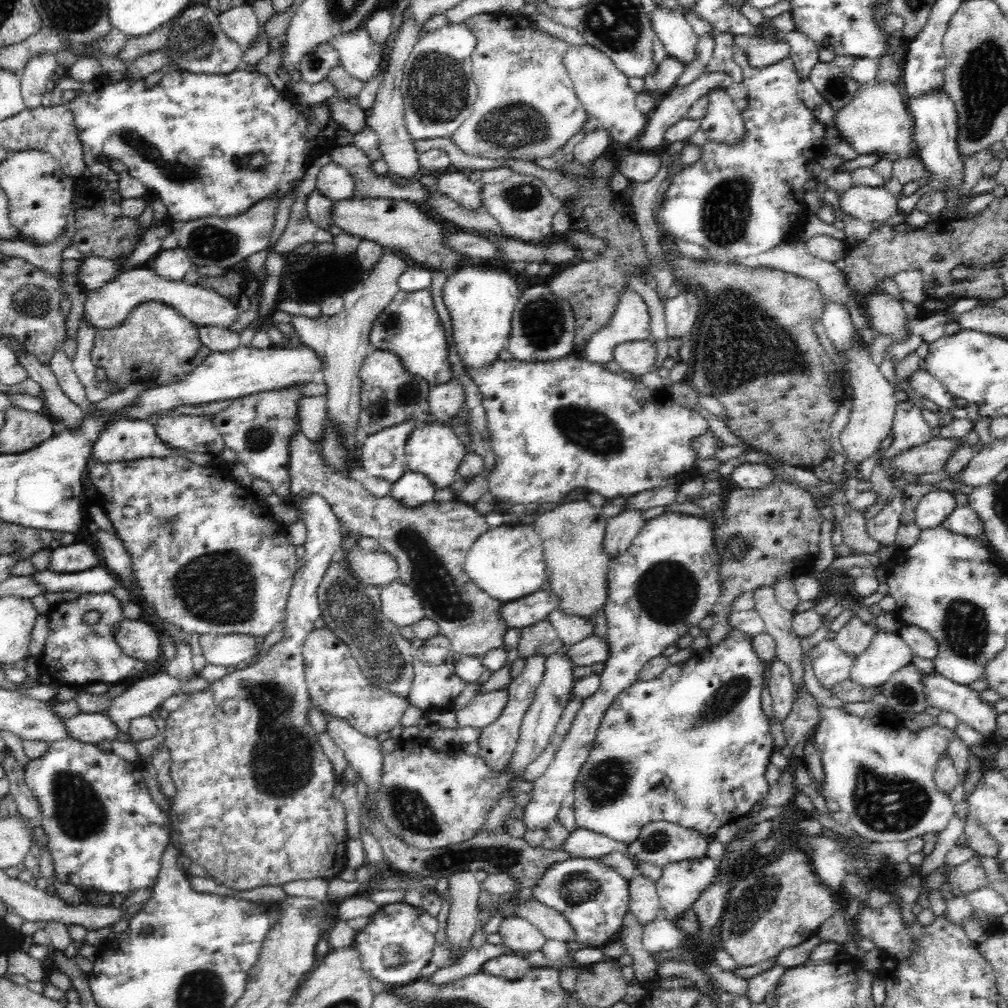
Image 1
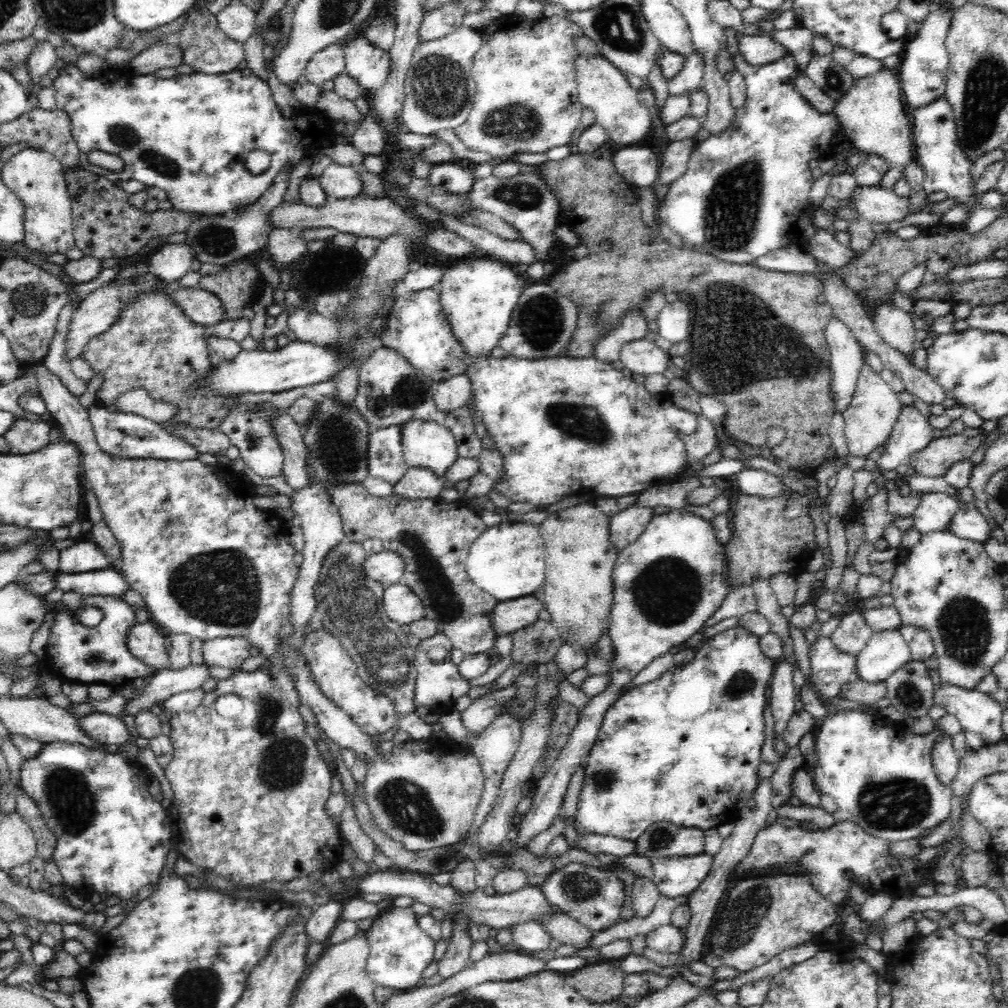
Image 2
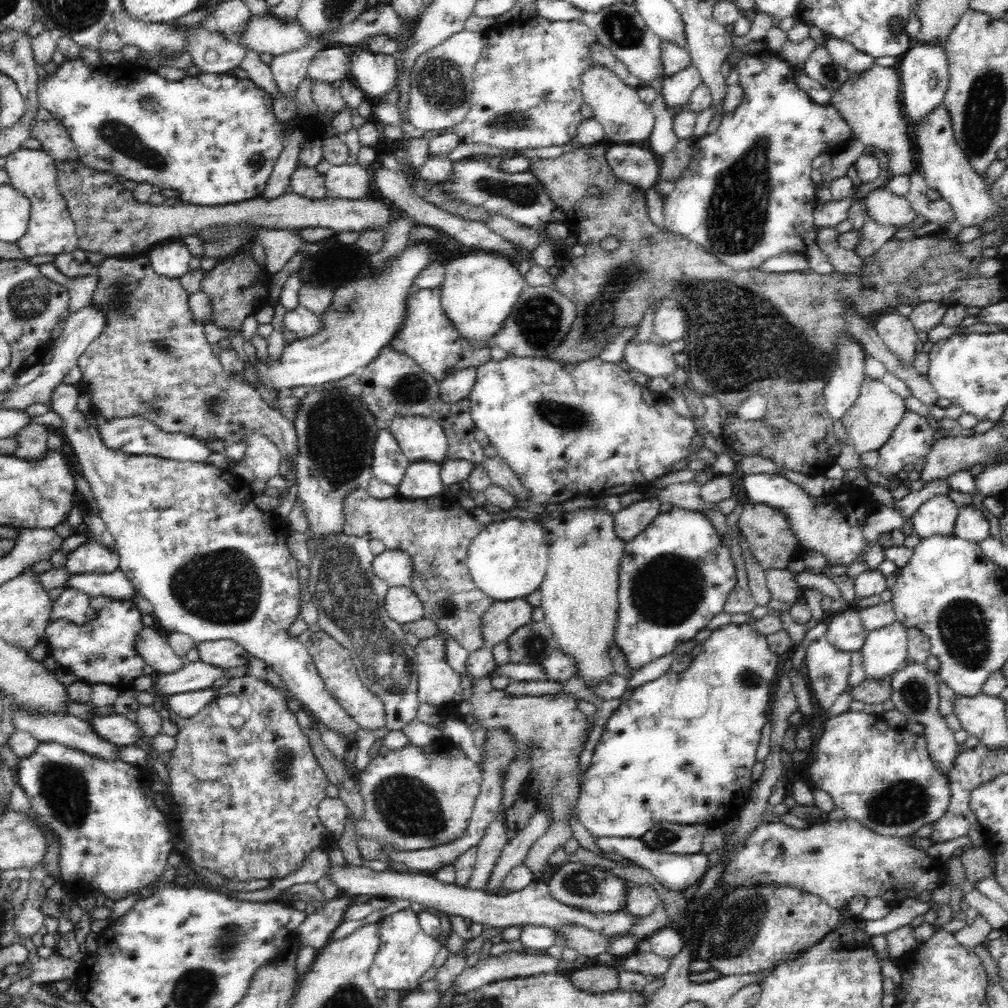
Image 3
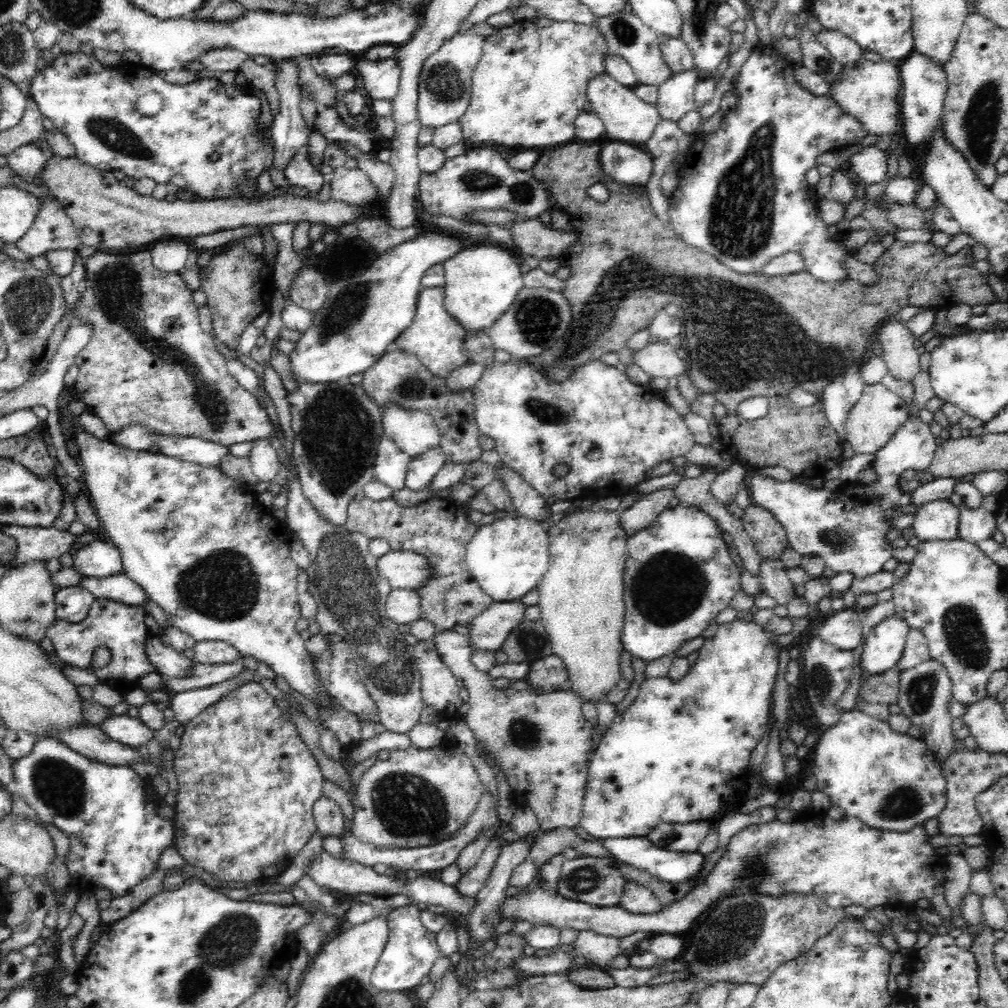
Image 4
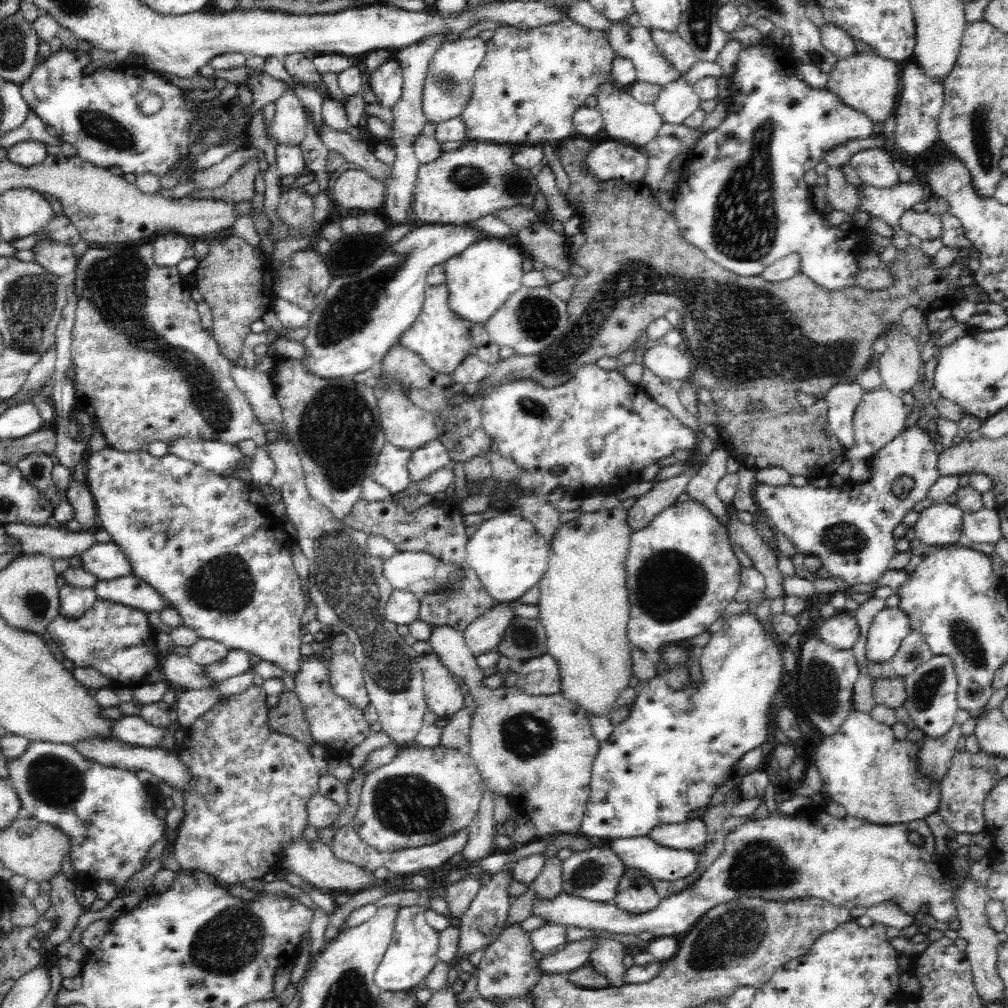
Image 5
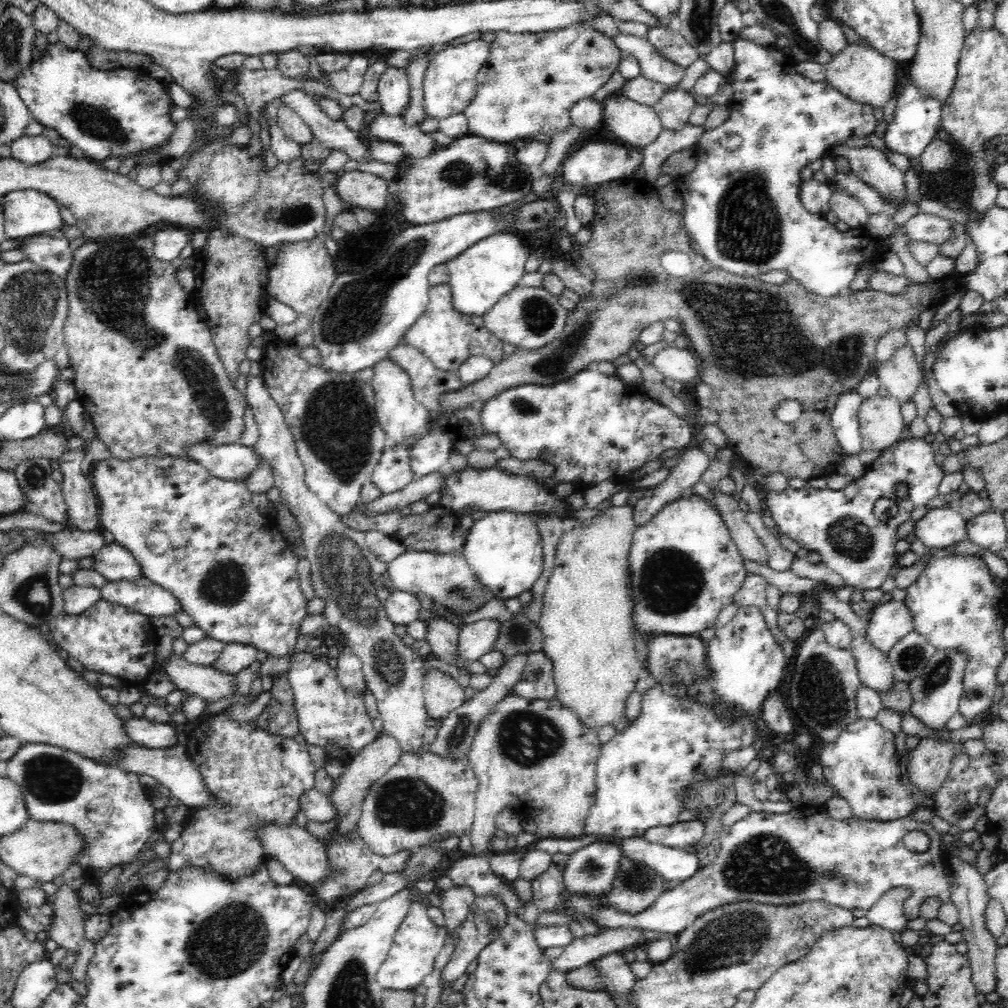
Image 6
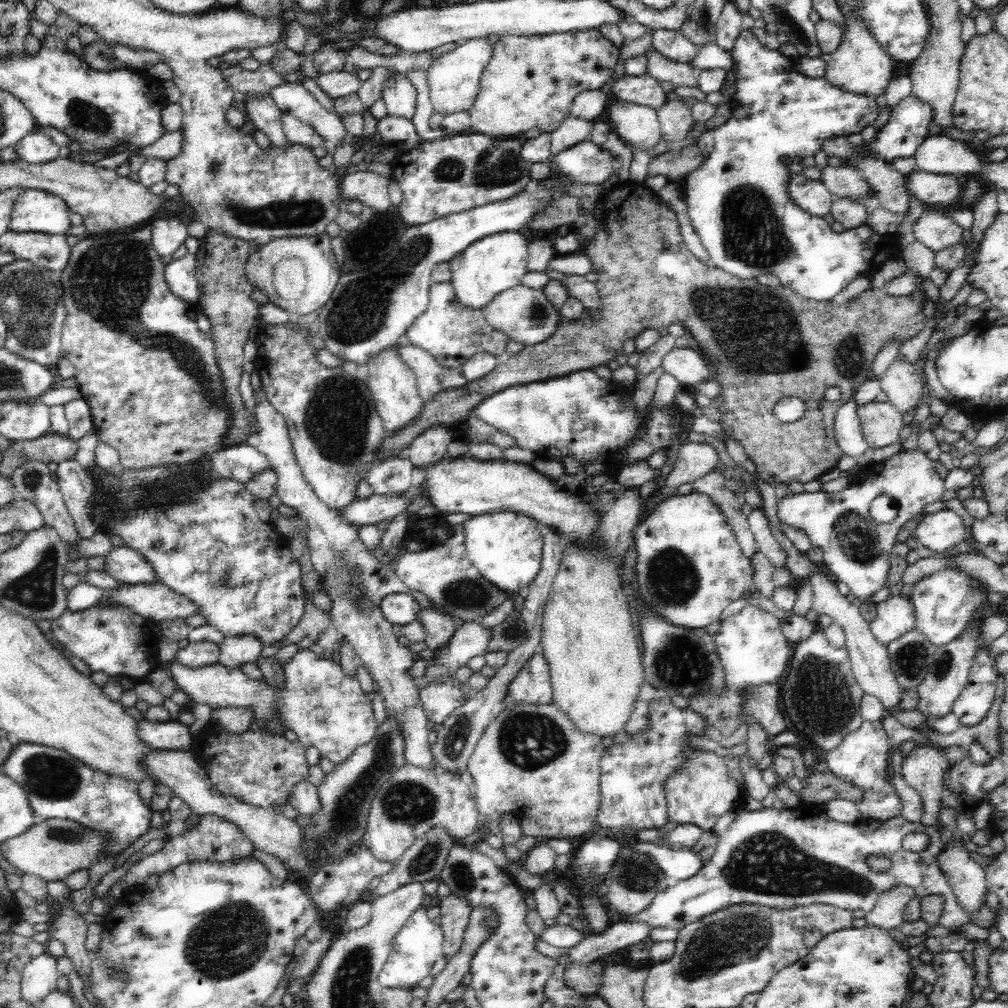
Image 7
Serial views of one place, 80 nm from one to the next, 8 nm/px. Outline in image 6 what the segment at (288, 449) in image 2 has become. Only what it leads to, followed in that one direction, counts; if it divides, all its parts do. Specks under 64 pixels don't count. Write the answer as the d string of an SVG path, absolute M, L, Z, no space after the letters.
M147 231L146 234L137 235L137 236L128 236L128 237L118 237L118 238L108 238L98 241L90 241L82 244L78 249L74 251L74 258L72 264L70 265L70 270L66 273L65 276L65 285L67 290L67 299L69 302L69 311L67 319L65 320L65 325L63 328L63 342L66 343L68 347L68 356L70 359L69 364L74 370L75 377L73 378L73 383L76 387L77 399L84 405L84 409L92 418L91 422L94 425L96 436L104 442L105 445L108 445L108 448L111 450L112 454L116 458L123 458L128 460L128 458L142 458L142 456L152 456L154 458L164 458L164 456L171 456L174 458L187 458L186 448L188 446L194 446L196 444L228 444L239 442L242 432L244 432L244 397L238 389L235 387L235 383L231 381L229 376L226 373L224 368L224 363L220 360L218 356L215 343L209 329L209 326L203 322L203 319L196 309L196 297L192 297L189 294L184 292L184 289L178 284L178 281L175 279L175 267L172 263L168 261L162 261L159 258L156 258L156 255L153 251L153 232Z

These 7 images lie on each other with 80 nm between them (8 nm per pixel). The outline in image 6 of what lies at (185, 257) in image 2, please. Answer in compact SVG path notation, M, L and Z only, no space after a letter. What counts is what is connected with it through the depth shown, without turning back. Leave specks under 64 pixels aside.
M172 225L158 227L153 231L153 251L162 261L178 258L180 251L190 242L188 232Z

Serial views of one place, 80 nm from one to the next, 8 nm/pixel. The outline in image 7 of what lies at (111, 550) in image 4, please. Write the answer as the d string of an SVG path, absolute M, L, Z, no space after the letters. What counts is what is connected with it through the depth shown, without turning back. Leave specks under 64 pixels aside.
M126 545L114 548L106 556L104 572L128 585L159 584L151 562Z

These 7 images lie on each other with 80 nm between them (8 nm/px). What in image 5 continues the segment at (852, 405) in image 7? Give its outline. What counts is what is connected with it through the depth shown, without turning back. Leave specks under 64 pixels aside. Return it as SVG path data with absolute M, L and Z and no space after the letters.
M844 382L832 386L824 401L828 403L828 424L830 430L836 435L836 438L850 450L854 446L854 412L862 400L864 390L857 383Z

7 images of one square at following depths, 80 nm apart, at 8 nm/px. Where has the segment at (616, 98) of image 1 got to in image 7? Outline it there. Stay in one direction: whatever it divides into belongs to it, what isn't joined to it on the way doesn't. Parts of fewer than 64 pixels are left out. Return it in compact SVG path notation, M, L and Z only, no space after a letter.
M610 100L604 116L610 120L613 130L629 148L640 148L648 153L662 140L661 123L654 108Z

